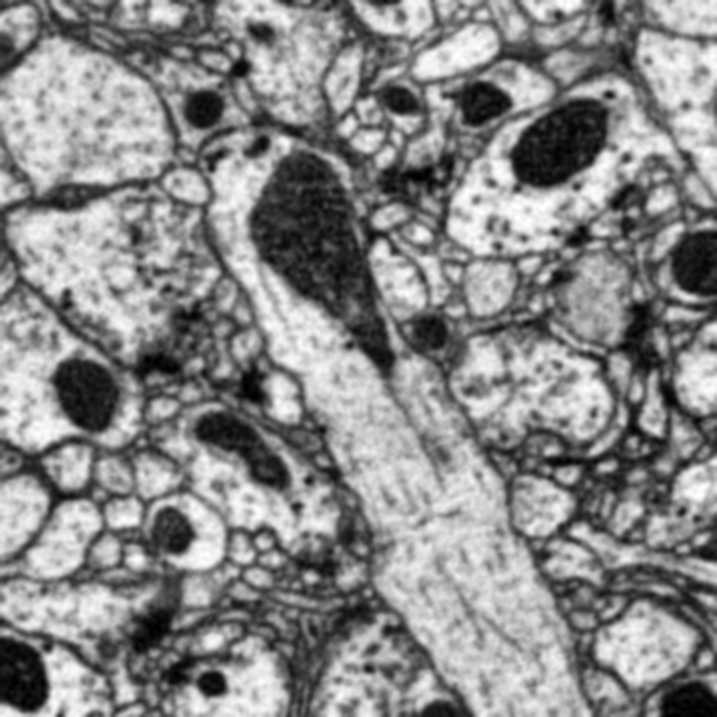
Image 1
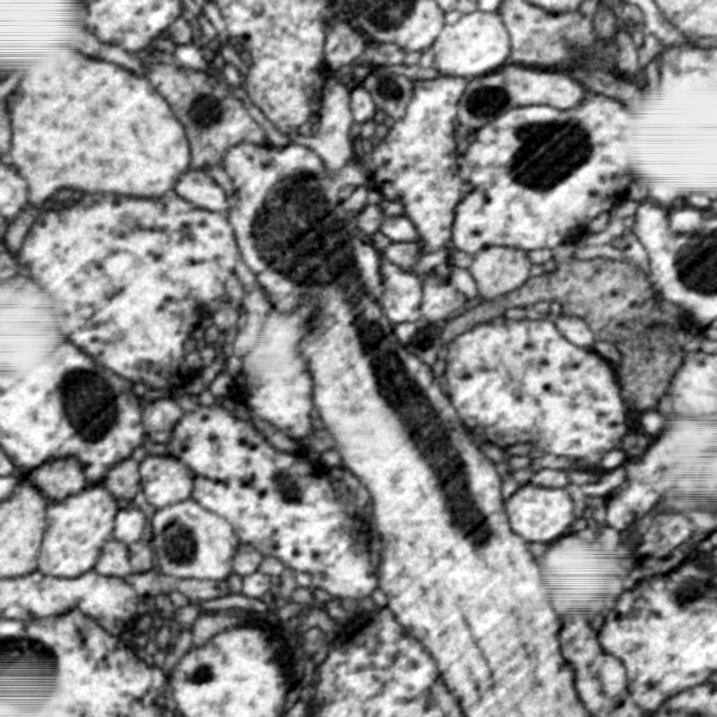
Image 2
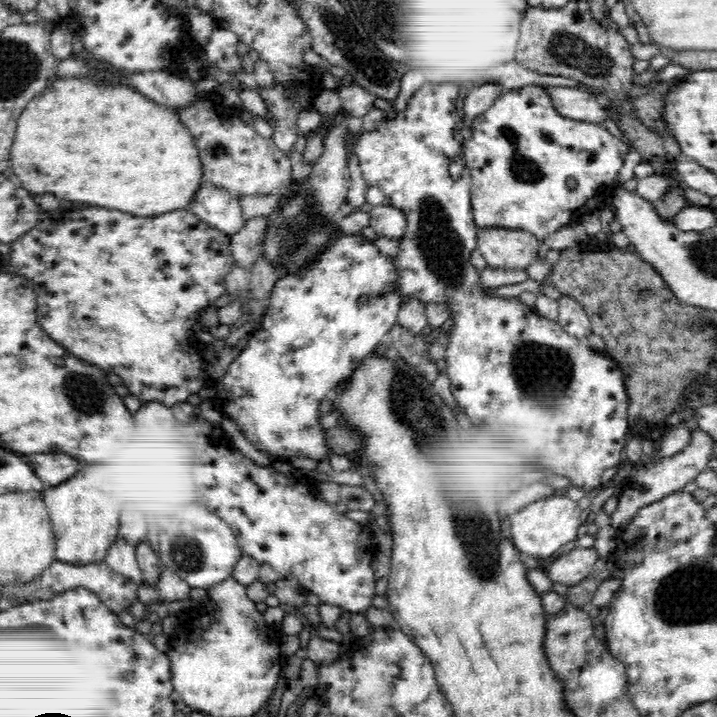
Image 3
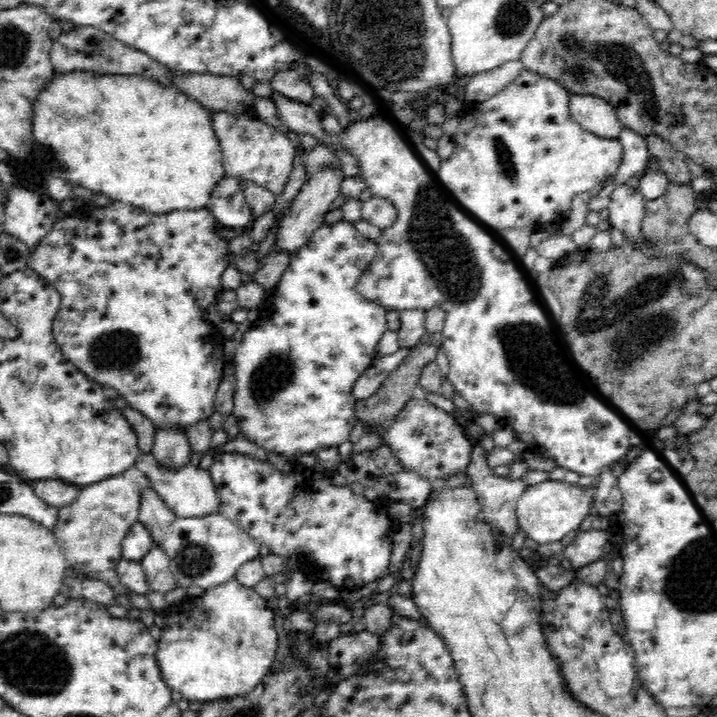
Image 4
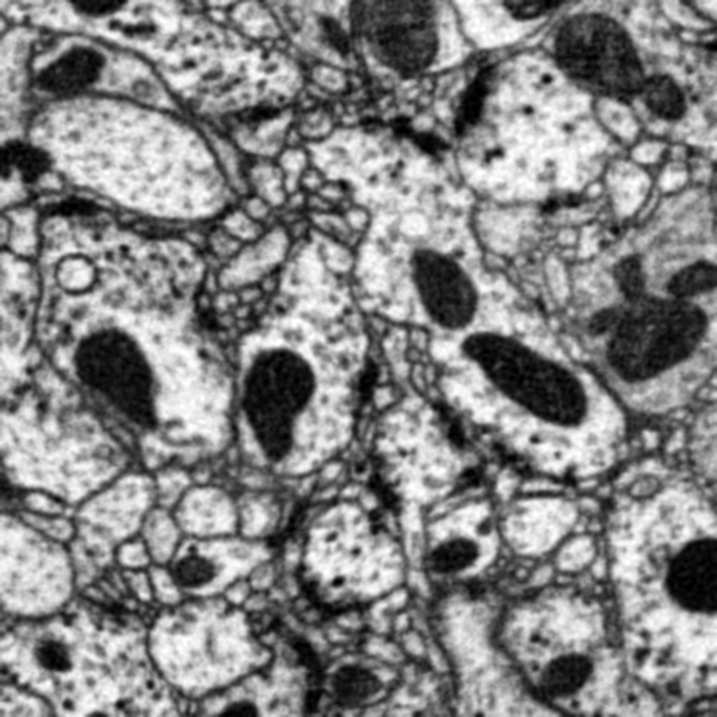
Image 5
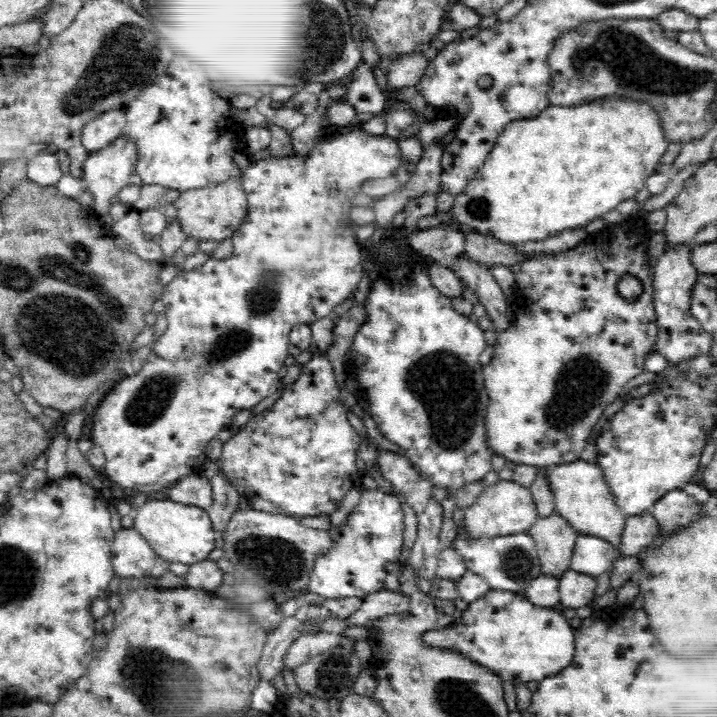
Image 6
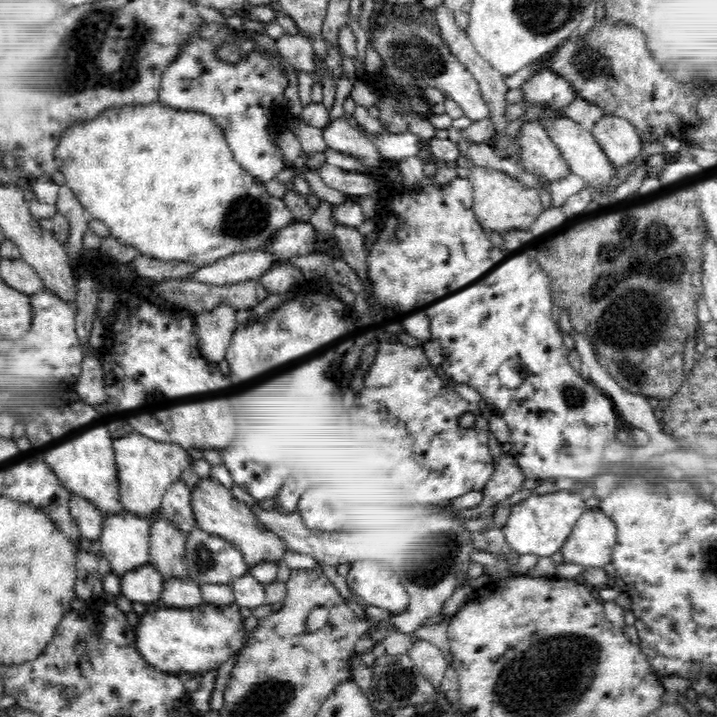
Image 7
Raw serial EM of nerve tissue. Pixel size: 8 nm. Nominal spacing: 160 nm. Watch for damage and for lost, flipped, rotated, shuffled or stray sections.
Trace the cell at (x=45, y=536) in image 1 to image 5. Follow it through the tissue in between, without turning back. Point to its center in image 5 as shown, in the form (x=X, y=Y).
(x=109, y=520)

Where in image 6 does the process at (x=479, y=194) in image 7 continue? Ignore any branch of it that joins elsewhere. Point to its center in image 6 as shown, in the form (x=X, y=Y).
(x=210, y=214)

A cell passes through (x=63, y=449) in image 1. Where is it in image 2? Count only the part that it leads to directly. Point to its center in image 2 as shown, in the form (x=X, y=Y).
(x=58, y=481)

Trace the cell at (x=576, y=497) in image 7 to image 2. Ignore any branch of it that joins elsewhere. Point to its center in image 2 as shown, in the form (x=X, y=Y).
(x=538, y=515)

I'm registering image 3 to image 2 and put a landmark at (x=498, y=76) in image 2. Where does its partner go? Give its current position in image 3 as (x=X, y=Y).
(x=497, y=77)

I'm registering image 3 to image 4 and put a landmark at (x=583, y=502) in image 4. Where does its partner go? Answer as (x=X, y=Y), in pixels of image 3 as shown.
(x=577, y=520)

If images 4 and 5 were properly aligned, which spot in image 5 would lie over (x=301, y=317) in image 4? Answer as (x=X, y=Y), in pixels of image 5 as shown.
(x=297, y=325)

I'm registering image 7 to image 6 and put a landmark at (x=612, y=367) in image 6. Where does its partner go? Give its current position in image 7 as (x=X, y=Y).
(x=113, y=377)

